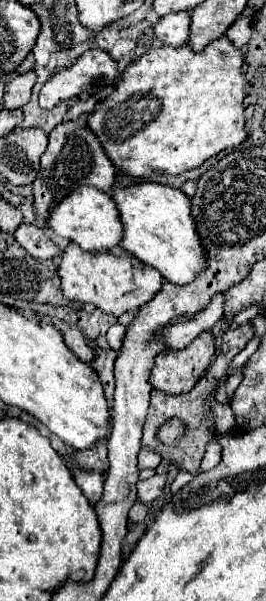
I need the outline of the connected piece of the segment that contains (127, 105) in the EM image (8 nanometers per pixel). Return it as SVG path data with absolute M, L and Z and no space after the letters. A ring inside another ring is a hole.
M224 35L202 51L194 53L188 45L178 49L158 47L148 49L136 63L128 65L122 79L106 99L98 101L96 109L88 115L86 125L98 137L112 165L128 177L150 177L154 173L180 175L200 167L206 159L218 155L228 147L238 147L248 139L244 121L244 97L248 79L242 73L244 55Z

